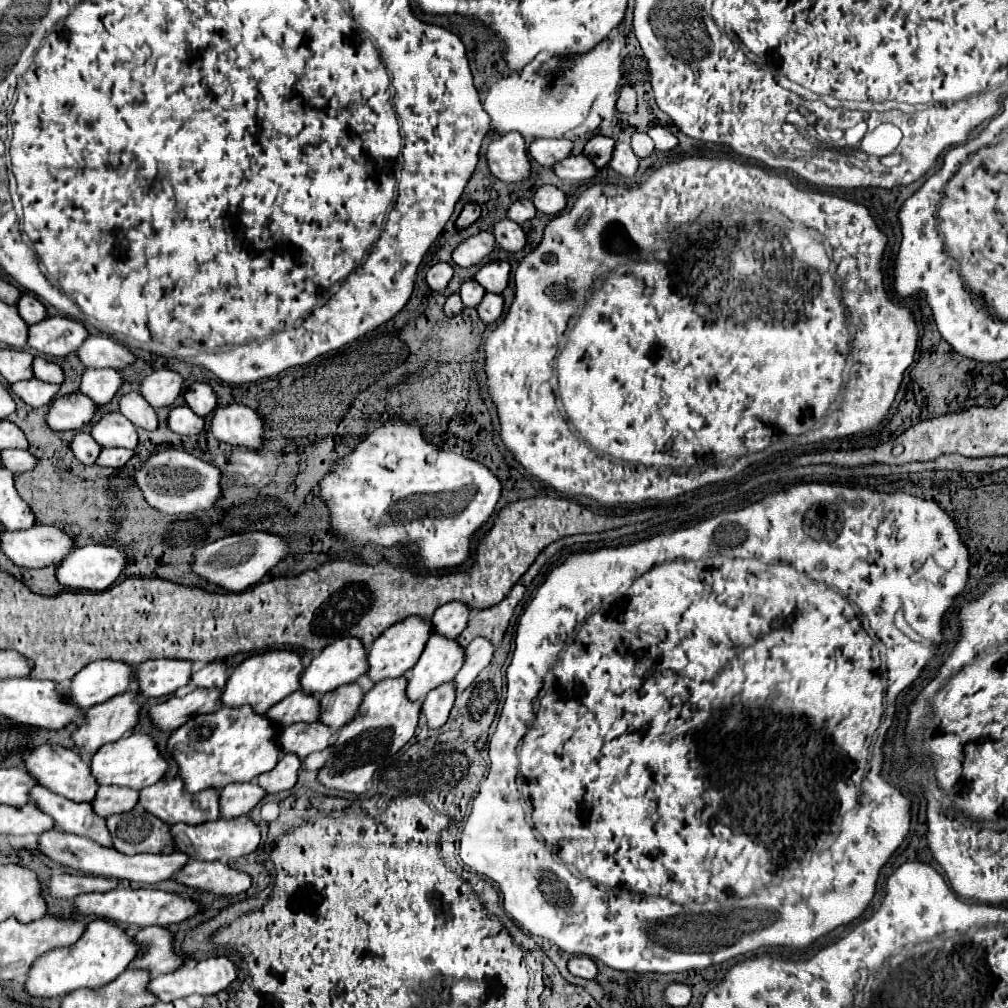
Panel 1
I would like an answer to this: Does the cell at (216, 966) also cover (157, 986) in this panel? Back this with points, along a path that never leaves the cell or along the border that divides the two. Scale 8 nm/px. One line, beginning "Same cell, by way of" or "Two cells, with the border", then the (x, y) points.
Same cell, by way of (186, 978)

